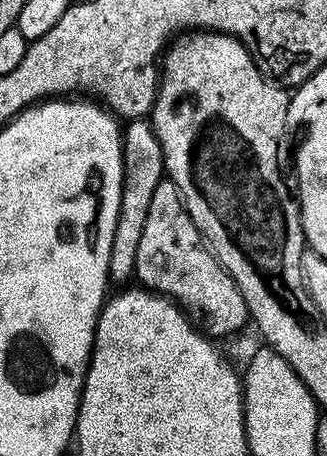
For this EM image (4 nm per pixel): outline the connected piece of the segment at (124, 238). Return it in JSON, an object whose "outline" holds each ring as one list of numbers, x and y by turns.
{"outline":[[147,118,130,119,123,130,121,212,117,216,117,232,113,232,113,252,109,256,109,278,112,283,130,279,135,273,137,244,141,244,141,232,145,232,145,220,149,220,149,204,153,204,153,191,164,178,161,144,150,121]]}

